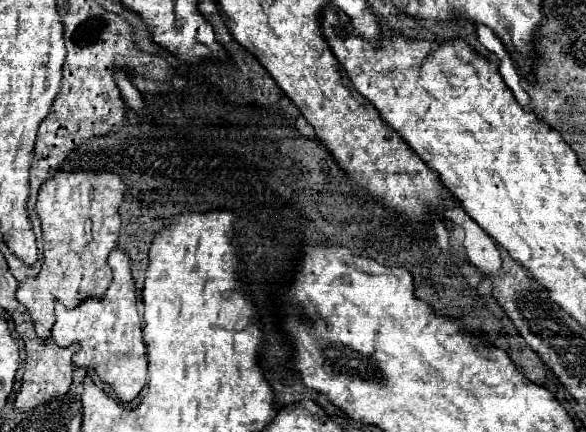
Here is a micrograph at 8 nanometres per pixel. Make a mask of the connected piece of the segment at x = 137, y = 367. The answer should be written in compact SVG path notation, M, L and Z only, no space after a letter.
M114 248L108 258L113 280L101 298L85 298L79 306L67 310L61 302L55 302L53 338L59 346L79 344L93 350L93 358L85 364L97 370L99 378L113 386L115 394L123 402L131 402L147 384L147 356L141 338L141 316L137 310L137 290L131 276L131 258L123 248Z

